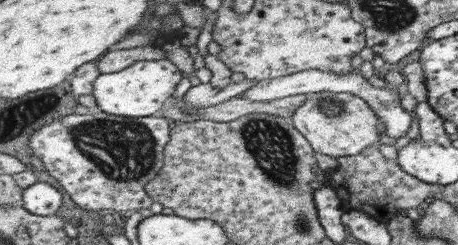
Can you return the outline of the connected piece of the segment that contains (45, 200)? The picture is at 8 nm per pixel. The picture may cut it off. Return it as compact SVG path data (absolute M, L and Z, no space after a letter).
M37 182L34 186L24 190L24 196L21 200L20 205L30 210L33 214L38 214L39 216L49 216L59 214L58 210L63 206L63 194L59 192L55 186L45 182Z

